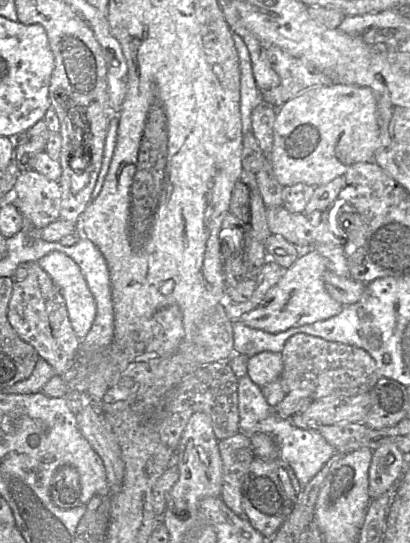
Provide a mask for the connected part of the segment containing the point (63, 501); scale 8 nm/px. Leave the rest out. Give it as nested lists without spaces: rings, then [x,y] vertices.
[[[69,464],[58,467],[52,477],[51,499],[62,509],[71,509],[81,504],[81,481],[78,470]]]

